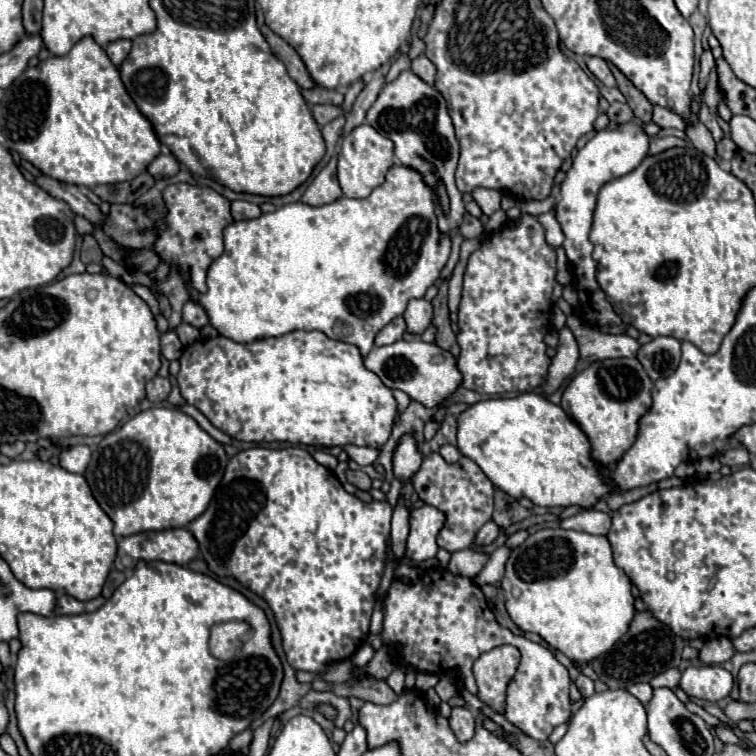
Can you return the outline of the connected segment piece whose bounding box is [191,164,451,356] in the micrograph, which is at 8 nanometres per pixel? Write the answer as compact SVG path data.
M399 164L389 168L385 182L363 200L343 196L317 208L293 202L255 220L233 222L225 228L225 252L207 270L207 292L191 292L191 300L205 308L221 336L241 344L293 330L321 330L331 340L353 344L367 356L375 334L401 316L411 298L423 298L445 268L451 236L439 236L435 204L447 208L447 196L439 192L439 184L431 188L415 168Z

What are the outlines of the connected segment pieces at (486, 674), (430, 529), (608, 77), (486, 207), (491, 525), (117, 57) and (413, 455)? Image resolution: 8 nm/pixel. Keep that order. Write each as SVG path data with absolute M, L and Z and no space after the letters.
M497 646L491 652L479 656L479 660L473 664L479 698L497 712L503 710L507 682L513 678L519 664L517 656L511 652L515 652L513 646Z
M423 504L421 508L415 508L409 518L409 536L407 536L407 558L413 562L429 560L437 554L437 532L441 530L445 522L445 516L429 506Z
M591 56L587 60L587 68L593 72L593 76L597 80L601 80L605 86L615 86L615 78L607 66L607 62L603 58L597 58L597 56Z
M475 188L475 192L471 192L471 196L479 204L483 214L487 214L487 216L491 216L493 212L497 212L501 208L501 192L495 192L489 188Z
M489 520L489 522L477 532L475 544L477 544L477 546L489 546L497 536L499 536L499 526L497 526L493 520Z
M115 40L105 46L105 52L115 66L121 66L121 62L127 58L129 50L131 50L131 40Z
M403 436L393 458L395 476L403 482L409 482L411 476L419 470L419 464L421 464L421 452L417 450L413 436Z

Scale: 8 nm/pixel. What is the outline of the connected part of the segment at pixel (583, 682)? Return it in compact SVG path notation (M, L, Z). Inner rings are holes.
M579 674L579 676L577 676L577 680L575 680L575 684L577 684L577 688L579 688L581 696L589 698L591 694L595 694L595 684L593 684L593 680L591 680L591 678L587 678L585 674Z

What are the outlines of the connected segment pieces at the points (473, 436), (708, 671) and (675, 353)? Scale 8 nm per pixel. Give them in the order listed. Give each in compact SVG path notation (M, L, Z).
M527 392L507 400L483 400L469 406L459 416L457 446L463 456L477 462L477 466L487 474L487 478L495 486L499 486L515 500L525 496L537 506L549 506L549 508L579 506L589 510L607 494L619 488L613 482L611 468L593 460L591 442L587 440L585 432L563 412L561 406L555 406L537 392Z
M691 666L683 672L679 686L691 698L719 702L729 696L733 676L721 666Z
M659 336L649 344L643 344L637 354L637 360L643 364L653 382L671 376L679 366L679 358L681 358L681 342L665 336Z

